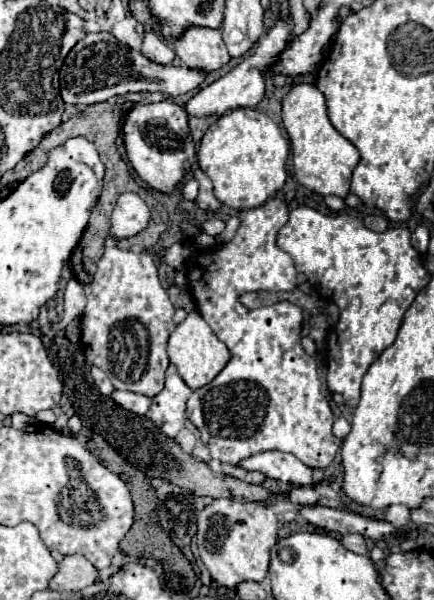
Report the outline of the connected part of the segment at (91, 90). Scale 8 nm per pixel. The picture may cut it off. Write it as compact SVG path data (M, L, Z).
M87 33L85 39L81 39L71 49L61 67L61 97L65 103L71 105L103 103L115 95L127 95L137 91L161 91L175 97L195 89L203 79L205 73L199 73L199 69L157 65L149 61L139 51L121 45L111 33Z

